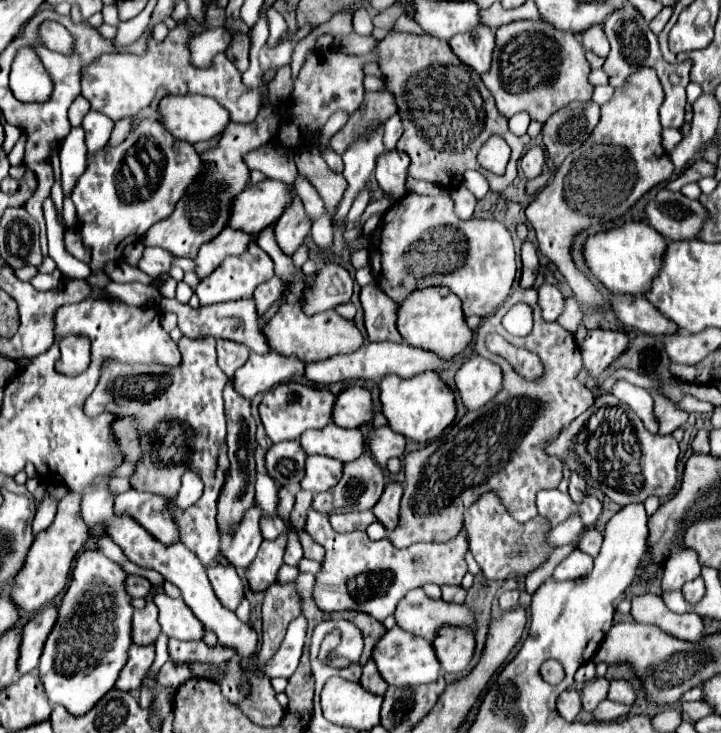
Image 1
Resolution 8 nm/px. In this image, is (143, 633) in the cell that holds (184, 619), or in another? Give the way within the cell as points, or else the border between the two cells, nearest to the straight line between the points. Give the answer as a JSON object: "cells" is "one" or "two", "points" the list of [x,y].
{"cells":"two","points":[[153,594],[154,604],[156,604],[157,609],[159,610],[158,622],[161,626],[161,633]]}

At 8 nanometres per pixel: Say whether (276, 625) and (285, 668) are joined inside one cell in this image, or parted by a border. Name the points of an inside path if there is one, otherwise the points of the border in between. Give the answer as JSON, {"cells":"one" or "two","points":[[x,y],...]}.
{"cells":"two","points":[[257,655],[257,663],[268,663],[284,641],[290,622],[302,616]]}

